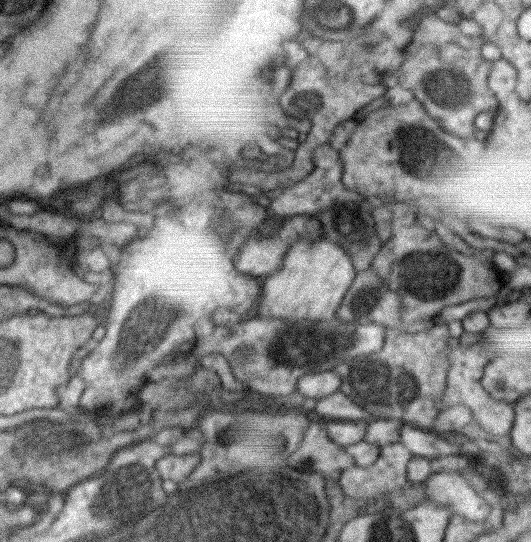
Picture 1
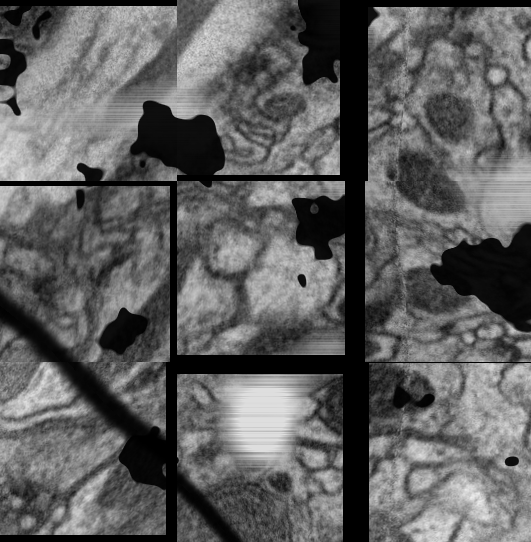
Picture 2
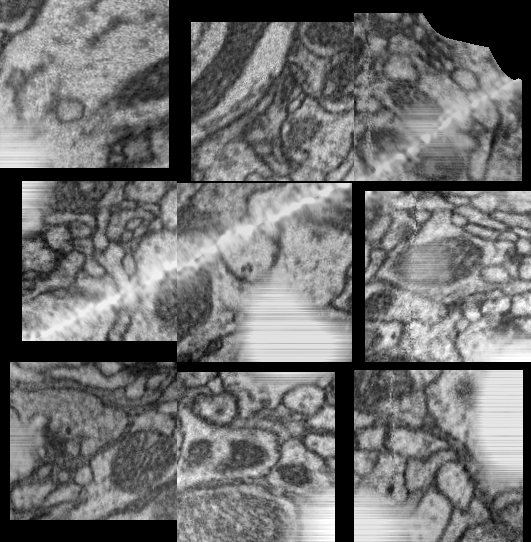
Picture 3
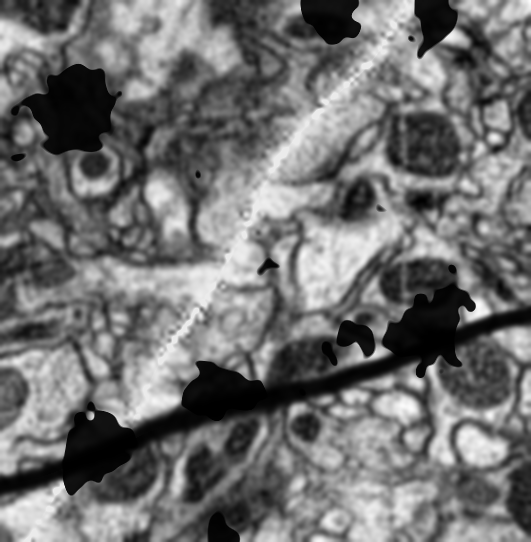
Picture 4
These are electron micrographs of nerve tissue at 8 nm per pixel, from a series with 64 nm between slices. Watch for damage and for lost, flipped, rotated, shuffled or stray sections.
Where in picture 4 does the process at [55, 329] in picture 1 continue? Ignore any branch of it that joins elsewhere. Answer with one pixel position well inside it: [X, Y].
[41, 395]

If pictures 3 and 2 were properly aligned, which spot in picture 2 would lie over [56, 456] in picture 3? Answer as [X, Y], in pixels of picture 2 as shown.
[26, 501]

